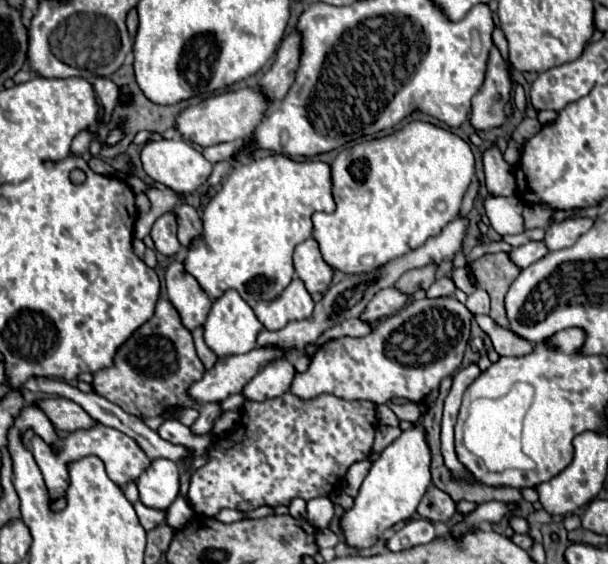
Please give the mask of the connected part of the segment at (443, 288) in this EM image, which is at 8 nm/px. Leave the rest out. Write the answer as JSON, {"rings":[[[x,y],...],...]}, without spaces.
{"rings":[[[440,277],[432,283],[432,287],[428,289],[428,297],[442,297],[442,295],[452,295],[456,291],[456,285],[452,281],[452,277]]]}

